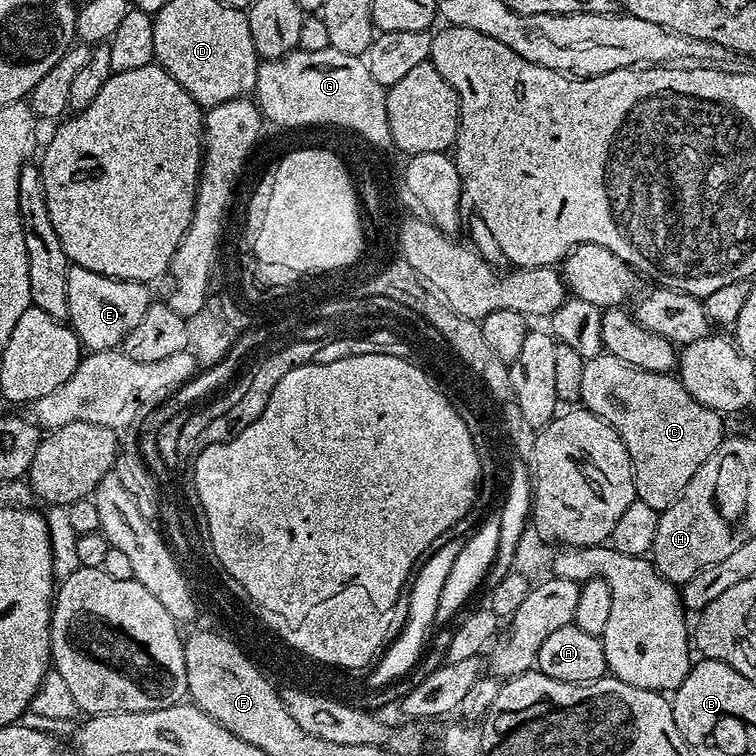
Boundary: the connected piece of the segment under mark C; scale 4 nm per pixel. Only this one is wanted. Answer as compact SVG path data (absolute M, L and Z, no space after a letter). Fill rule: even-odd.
M601 354L584 362L580 400L622 438L630 454L636 499L659 513L676 501L698 466L726 438L725 417L702 406L675 375L635 368L616 356Z

